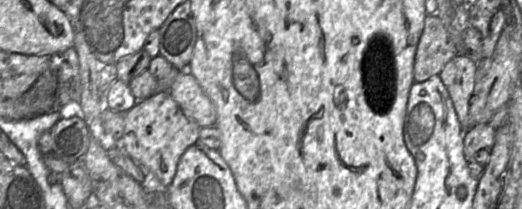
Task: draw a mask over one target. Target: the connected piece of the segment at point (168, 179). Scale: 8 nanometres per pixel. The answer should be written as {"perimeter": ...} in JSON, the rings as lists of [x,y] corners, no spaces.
{"perimeter":[[[169,92],[155,93],[151,97],[140,100],[136,105],[123,114],[124,131],[118,145],[141,169],[151,173],[164,187],[169,187],[177,171],[177,165],[184,152],[199,142],[200,127],[188,118]]]}

